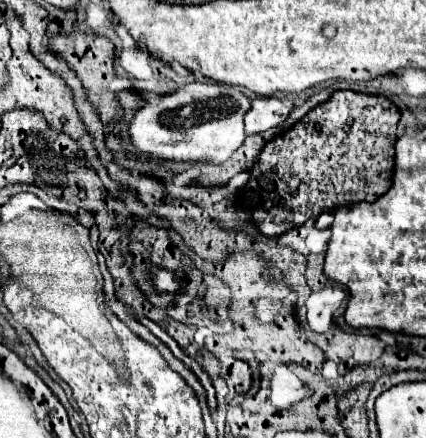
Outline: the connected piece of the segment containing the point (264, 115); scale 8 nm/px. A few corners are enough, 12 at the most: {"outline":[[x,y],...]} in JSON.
{"outline":[[258,96],[244,116],[246,134],[286,120],[290,108],[278,98]]}

